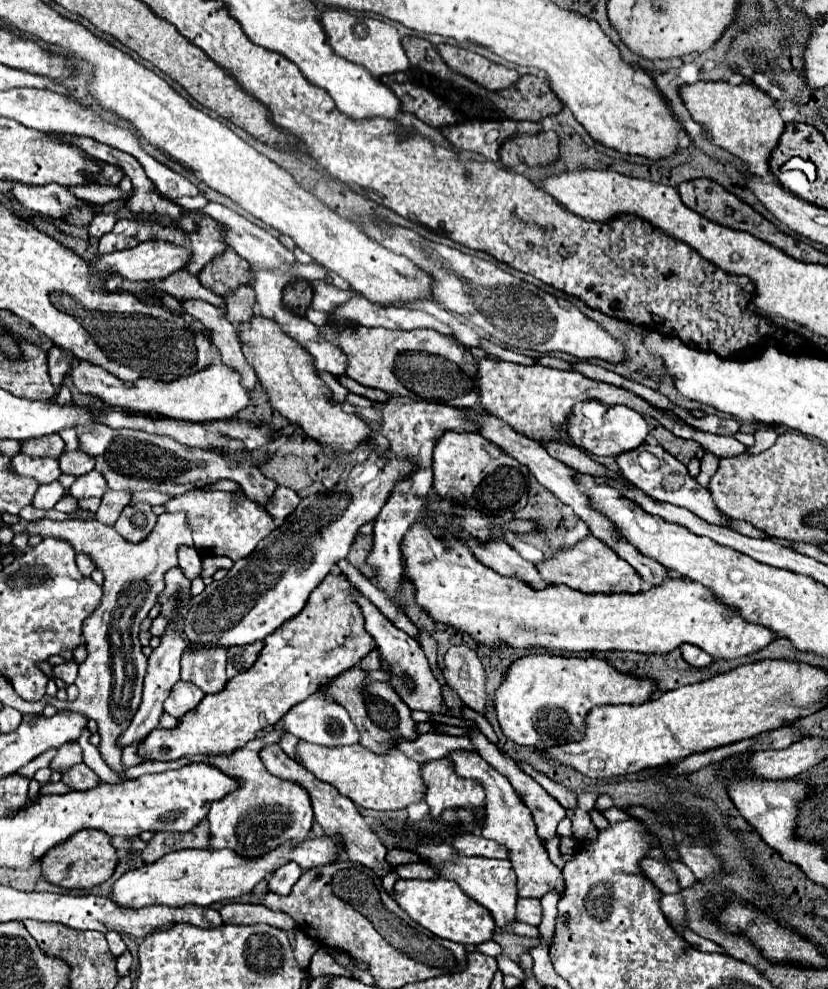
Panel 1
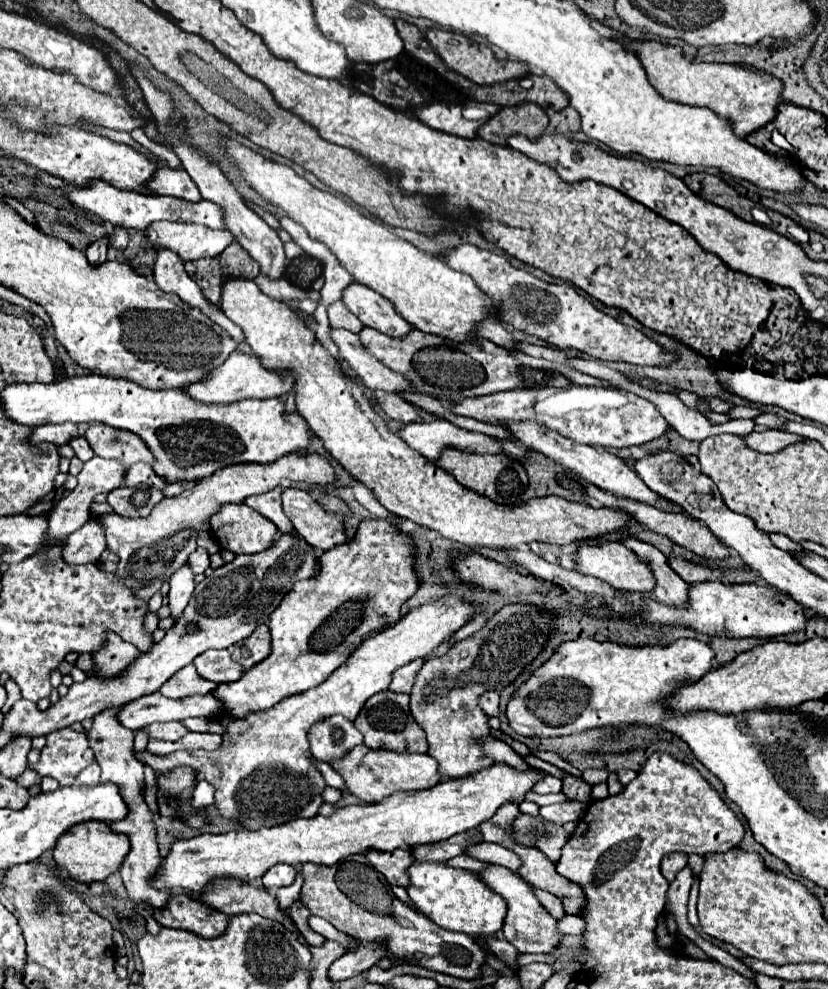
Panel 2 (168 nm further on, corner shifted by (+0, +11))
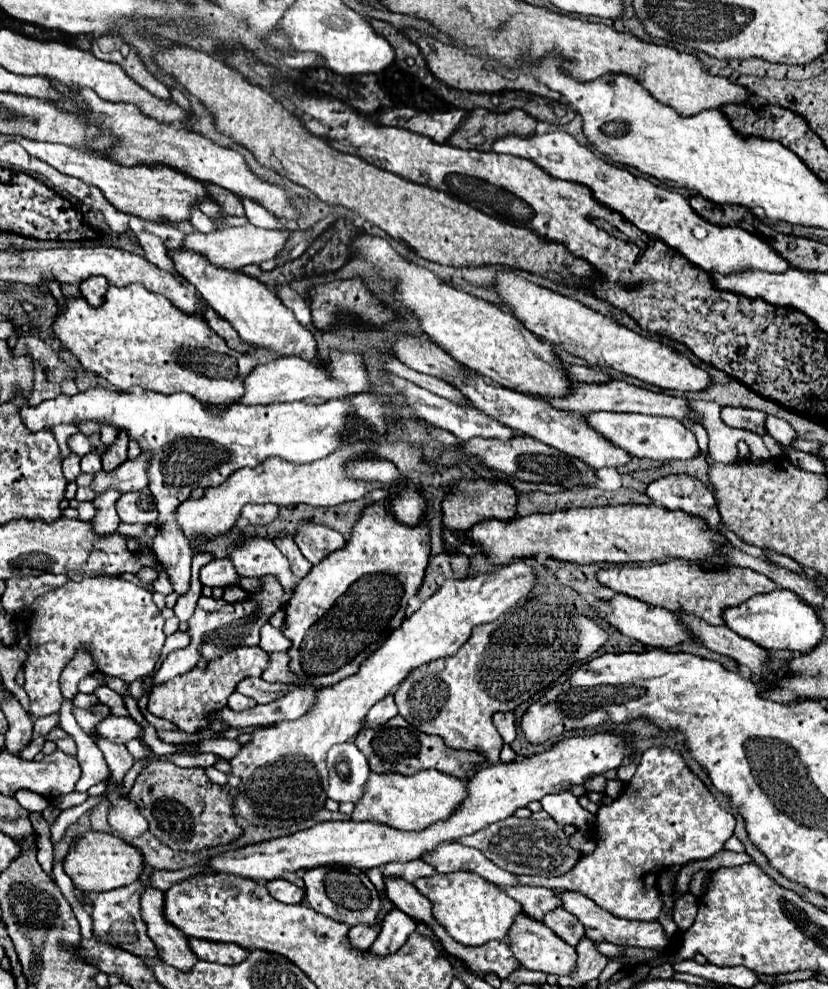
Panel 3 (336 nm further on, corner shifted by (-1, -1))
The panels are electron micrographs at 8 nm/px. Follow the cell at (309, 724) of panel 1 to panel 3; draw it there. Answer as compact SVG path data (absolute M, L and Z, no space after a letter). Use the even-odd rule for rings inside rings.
M335 744L327 756L329 790L327 796L335 802L357 802L363 796L363 784L369 776L365 754L353 744Z

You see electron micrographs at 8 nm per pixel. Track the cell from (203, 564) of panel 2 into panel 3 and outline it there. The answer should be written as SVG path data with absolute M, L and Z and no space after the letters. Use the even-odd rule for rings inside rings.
M213 560L205 564L199 572L199 580L203 586L227 586L227 584L237 584L239 574L235 572L231 560Z

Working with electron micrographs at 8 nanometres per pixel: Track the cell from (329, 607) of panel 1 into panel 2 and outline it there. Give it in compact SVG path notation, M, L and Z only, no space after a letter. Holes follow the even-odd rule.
M396 518L388 520L364 520L358 524L356 536L342 546L320 552L318 574L310 580L296 582L290 592L282 598L280 606L270 614L270 634L272 634L272 652L270 656L252 666L238 682L220 684L212 694L226 704L226 710L234 716L246 716L248 712L272 708L280 700L300 694L308 688L322 684L340 664L348 660L356 646L362 644L364 638L374 636L384 628L384 624L392 624L392 620L400 620L402 604L416 592L420 580L416 576L416 546L410 534L396 526Z

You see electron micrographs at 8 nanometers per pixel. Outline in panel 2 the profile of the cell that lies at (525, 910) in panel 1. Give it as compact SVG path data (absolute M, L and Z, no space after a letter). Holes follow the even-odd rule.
M534 890L534 894L536 894L536 898L540 900L540 904L542 904L556 920L560 920L560 918L566 916L566 910L562 908L562 902L560 902L554 894L550 894L550 892L546 892L546 890Z

